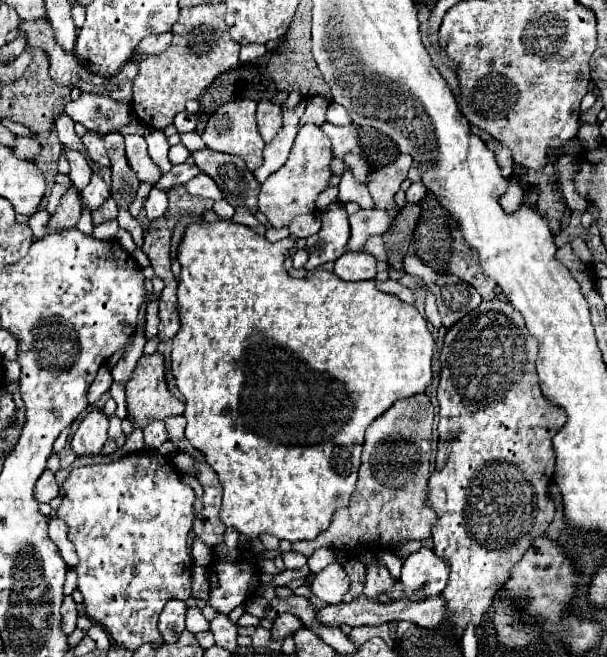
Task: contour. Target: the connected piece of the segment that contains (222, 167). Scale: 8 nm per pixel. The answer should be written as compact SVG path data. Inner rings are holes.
M202 149L192 155L196 167L216 181L224 199L232 207L246 207L252 213L258 211L256 199L260 193L260 183L256 181L254 173L246 169L246 163L240 157L212 149Z

